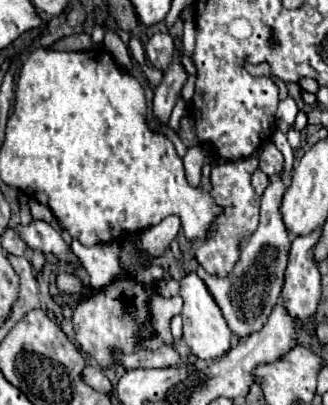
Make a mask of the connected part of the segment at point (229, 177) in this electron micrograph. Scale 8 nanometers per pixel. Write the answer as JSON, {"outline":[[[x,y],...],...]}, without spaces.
{"outline":[[[246,158],[246,160],[236,160],[236,162],[220,162],[212,168],[212,174],[210,174],[212,194],[214,194],[218,206],[224,208],[224,212],[216,218],[214,234],[210,234],[206,240],[198,240],[190,246],[190,254],[212,276],[228,276],[230,274],[230,268],[234,268],[234,264],[240,256],[240,242],[246,240],[258,226],[260,196],[254,192],[252,184],[250,184],[252,172],[256,168],[258,168],[256,158]]]}

